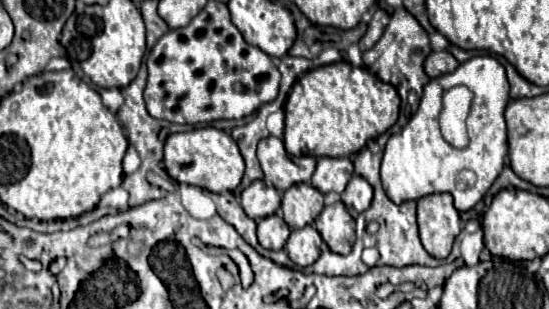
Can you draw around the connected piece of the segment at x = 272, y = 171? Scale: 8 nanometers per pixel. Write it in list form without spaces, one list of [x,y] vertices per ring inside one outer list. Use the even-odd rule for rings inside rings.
[[[267,137],[257,147],[257,157],[261,163],[261,169],[265,173],[265,181],[277,187],[277,191],[285,191],[295,183],[307,183],[315,171],[315,159],[305,157],[293,157],[285,151],[283,139],[279,137]]]

